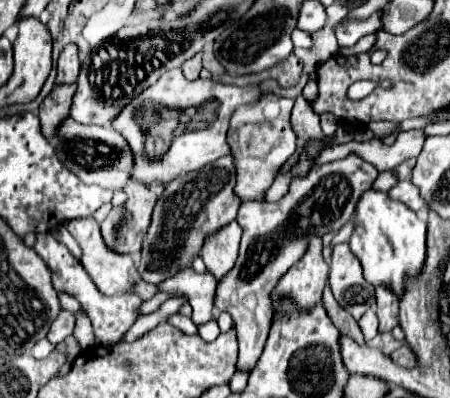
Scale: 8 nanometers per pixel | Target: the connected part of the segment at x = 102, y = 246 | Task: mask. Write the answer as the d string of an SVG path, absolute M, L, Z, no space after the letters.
M85 216L85 218L75 218L75 220L69 220L65 224L65 228L71 232L71 236L79 242L81 250L83 250L83 256L81 256L81 266L85 268L85 272L91 276L91 280L95 282L95 286L107 294L107 296L113 296L113 294L127 294L131 288L135 288L135 294L141 296L143 300L149 300L157 288L151 286L151 284L145 284L139 274L137 274L137 268L133 264L133 258L129 254L119 254L115 250L111 250L105 242L103 242L103 236L101 236L101 230L97 226L97 222L91 218L91 216Z

